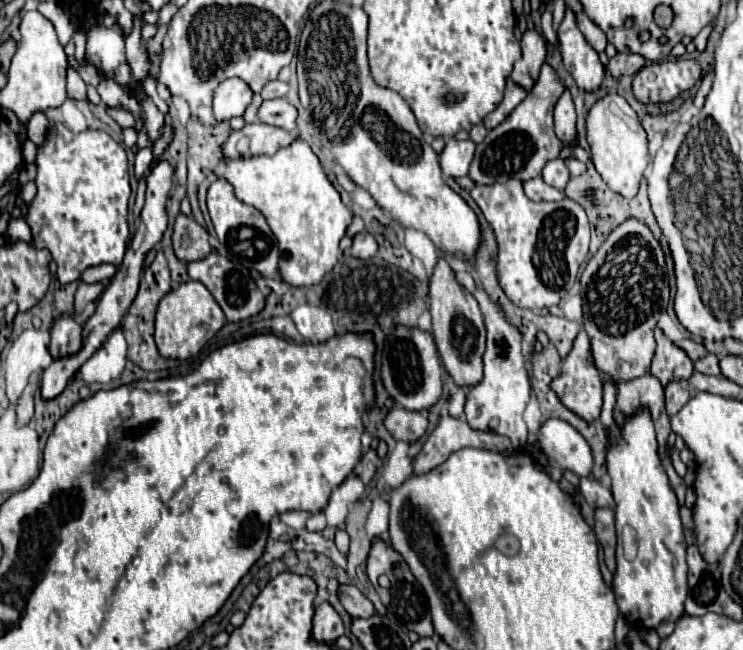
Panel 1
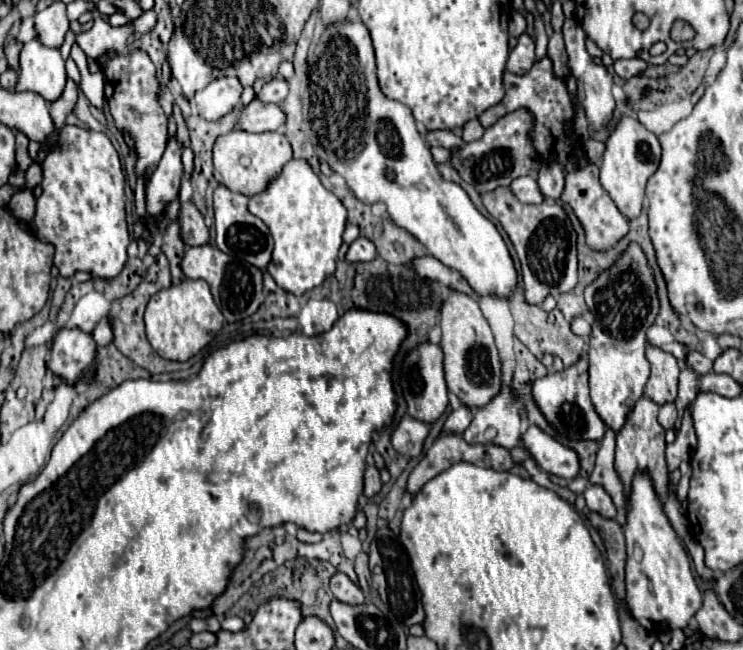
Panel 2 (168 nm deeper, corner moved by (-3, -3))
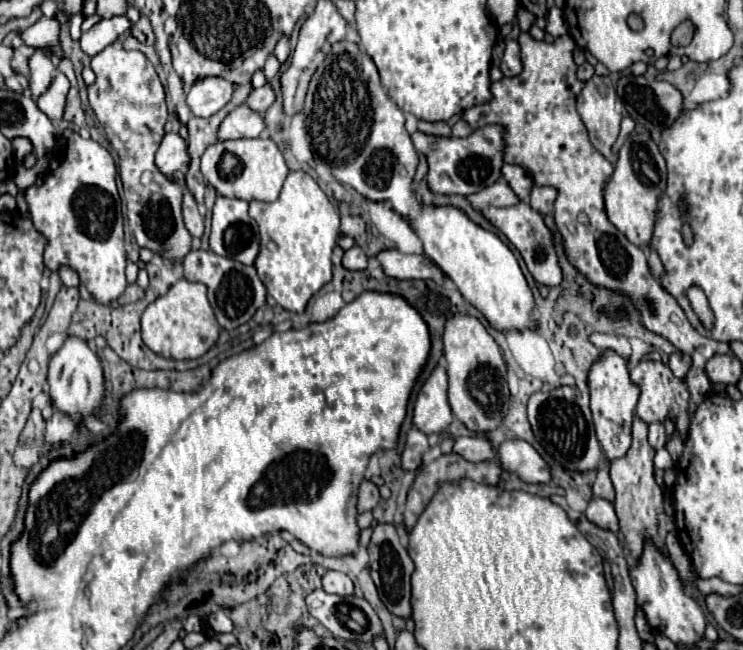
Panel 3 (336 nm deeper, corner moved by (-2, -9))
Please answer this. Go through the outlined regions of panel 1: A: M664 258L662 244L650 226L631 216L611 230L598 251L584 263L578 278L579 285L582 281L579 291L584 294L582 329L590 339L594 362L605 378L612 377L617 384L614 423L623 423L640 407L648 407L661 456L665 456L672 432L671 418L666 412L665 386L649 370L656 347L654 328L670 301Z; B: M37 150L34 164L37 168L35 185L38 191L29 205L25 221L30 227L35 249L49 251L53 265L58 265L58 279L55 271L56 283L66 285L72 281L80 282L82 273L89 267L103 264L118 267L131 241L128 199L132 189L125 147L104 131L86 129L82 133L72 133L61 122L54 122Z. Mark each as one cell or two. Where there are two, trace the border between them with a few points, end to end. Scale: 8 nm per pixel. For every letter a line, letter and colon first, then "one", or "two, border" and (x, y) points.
A: two, border (648, 372), (646, 371), (640, 376), (616, 383)
B: one

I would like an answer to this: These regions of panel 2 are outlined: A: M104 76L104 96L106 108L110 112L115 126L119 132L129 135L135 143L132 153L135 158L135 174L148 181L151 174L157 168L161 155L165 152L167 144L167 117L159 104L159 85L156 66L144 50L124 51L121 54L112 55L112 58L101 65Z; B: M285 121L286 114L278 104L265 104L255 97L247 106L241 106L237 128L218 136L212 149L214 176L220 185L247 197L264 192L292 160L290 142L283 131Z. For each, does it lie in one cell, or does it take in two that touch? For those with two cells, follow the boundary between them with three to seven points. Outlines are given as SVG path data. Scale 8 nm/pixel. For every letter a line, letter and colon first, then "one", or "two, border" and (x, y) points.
A: one
B: two, border (237, 128), (249, 132), (282, 130)

